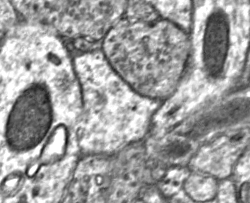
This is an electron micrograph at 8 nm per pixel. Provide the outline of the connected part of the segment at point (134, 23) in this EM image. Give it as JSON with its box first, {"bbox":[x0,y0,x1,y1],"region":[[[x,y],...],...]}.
{"bbox":[102,16,190,100],"region":[[[123,16],[103,38],[102,50],[112,68],[137,93],[166,100],[174,93],[186,70],[190,54],[190,35],[163,18],[147,23]]]}

